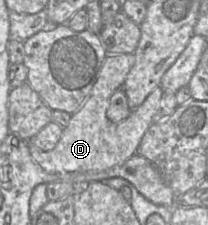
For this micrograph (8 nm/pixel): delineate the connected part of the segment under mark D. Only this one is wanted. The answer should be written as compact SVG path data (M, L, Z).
M134 53L108 54L89 96L82 106L71 115L70 122L64 128L55 148L50 151L42 151L28 142L32 158L45 172L103 171L123 163L137 153L145 132L154 122L164 90L161 86L156 87L126 119L119 123L110 121L107 117L107 109L111 96L116 90L123 87L134 63Z

